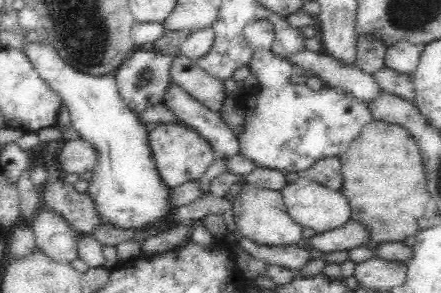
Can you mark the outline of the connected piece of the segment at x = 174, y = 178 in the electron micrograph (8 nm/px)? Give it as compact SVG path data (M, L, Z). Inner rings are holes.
M177 120L175 123L160 123L149 135L149 148L157 164L157 172L170 188L186 181L198 180L213 163L213 146L193 127Z

